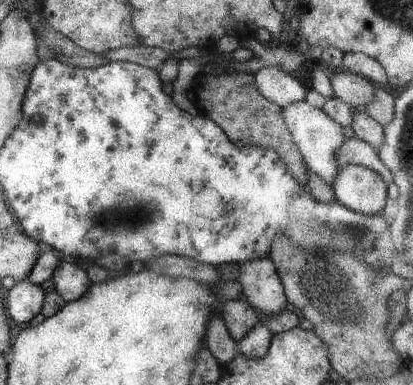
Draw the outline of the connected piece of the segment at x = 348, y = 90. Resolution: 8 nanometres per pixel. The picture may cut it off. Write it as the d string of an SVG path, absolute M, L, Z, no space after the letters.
M340 69L332 73L329 79L335 97L356 110L364 111L366 105L374 99L374 89L377 85L360 75Z

